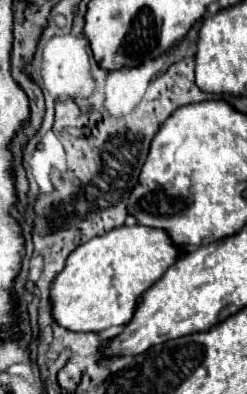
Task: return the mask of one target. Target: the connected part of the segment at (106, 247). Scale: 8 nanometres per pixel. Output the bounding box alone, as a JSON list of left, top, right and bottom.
[52,224,180,332]

